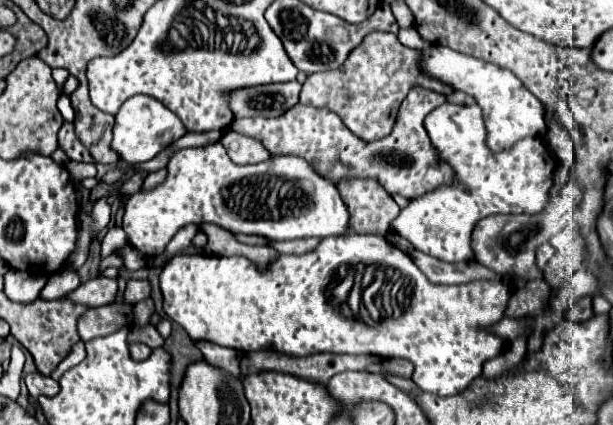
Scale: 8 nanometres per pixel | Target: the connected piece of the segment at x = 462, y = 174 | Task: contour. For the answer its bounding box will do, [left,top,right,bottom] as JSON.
[391,101,557,263]

